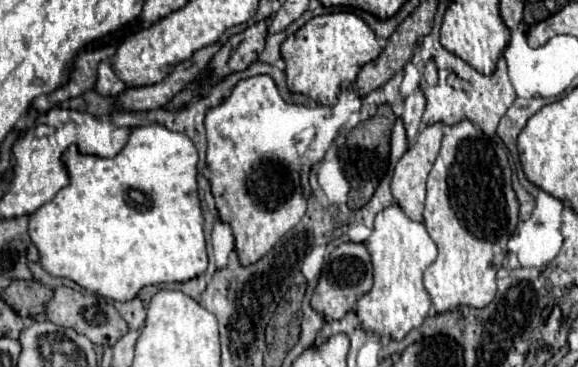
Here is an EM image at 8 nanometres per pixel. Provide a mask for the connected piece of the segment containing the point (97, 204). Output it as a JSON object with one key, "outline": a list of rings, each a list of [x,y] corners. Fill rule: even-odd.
{"outline":[[[139,126],[115,158],[83,156],[69,148],[63,156],[69,170],[69,186],[43,204],[29,222],[29,236],[41,252],[41,266],[51,276],[69,278],[87,292],[117,302],[129,302],[151,284],[187,282],[207,270],[207,246],[203,212],[197,194],[197,148],[179,132],[163,126]]]}

